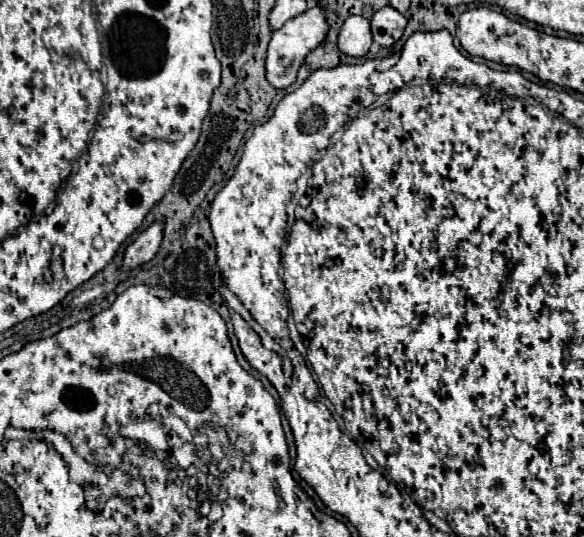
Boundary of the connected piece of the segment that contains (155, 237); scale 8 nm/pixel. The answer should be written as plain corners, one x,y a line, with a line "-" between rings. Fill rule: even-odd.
157,220
147,230
143,230
131,246
127,246
123,270
137,268
137,266
149,262
157,254
161,240
163,240
163,228
165,228
165,220

